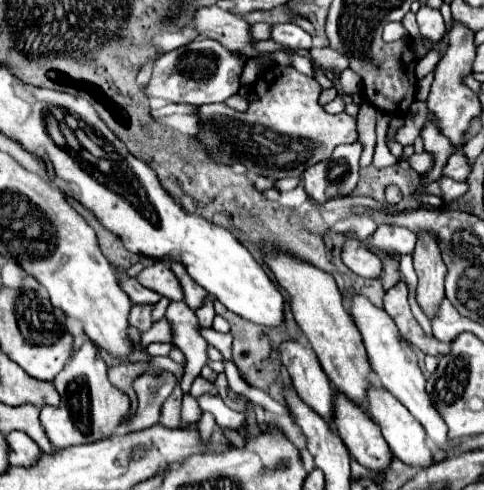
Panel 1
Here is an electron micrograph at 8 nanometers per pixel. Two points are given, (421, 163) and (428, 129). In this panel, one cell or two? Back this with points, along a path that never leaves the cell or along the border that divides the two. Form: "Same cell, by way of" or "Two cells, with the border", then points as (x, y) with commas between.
Two cells, with the border (422, 176), (423, 174), (428, 173), (428, 171), (431, 171), (434, 168), (434, 156), (425, 153)

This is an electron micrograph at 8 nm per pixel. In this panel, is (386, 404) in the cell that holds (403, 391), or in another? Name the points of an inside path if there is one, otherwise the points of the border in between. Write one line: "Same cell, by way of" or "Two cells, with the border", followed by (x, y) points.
Two cells, with the border (377, 382), (396, 397), (402, 405), (406, 406), (406, 409), (424, 426), (427, 435)

